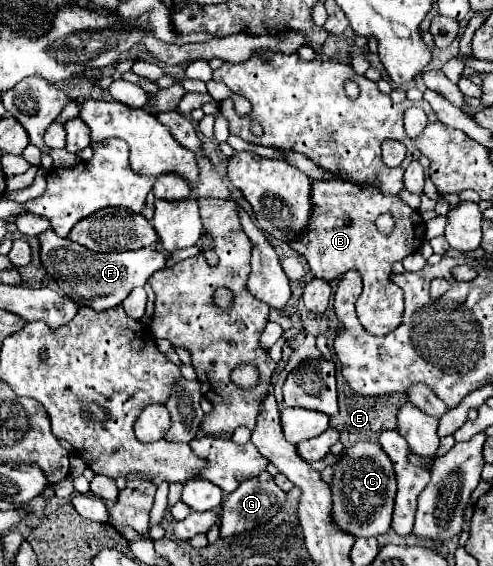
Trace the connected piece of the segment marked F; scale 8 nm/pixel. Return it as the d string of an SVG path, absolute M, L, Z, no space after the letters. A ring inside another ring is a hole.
M53 229L43 231L39 235L41 243L41 263L45 271L59 283L63 293L79 303L79 307L91 307L93 311L107 311L111 307L117 307L131 289L145 285L145 281L159 269L163 269L167 257L163 251L145 247L137 251L123 251L123 253L95 253L87 247L71 241L69 237L63 239L55 235Z

